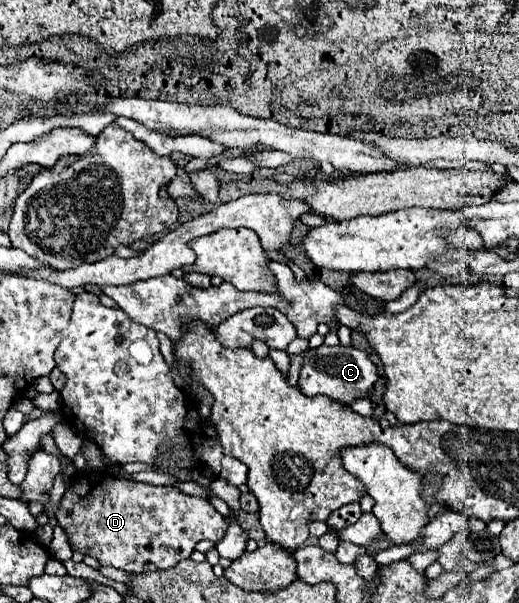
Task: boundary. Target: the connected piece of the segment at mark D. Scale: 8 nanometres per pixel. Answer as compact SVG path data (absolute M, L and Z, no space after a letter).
M90 469L90 475L88 471L76 473L70 489L64 493L60 501L60 507L54 509L54 517L58 525L64 529L64 533L68 535L68 543L74 551L98 559L100 565L110 565L134 575L170 569L178 561L188 559L198 541L206 539L216 545L228 529L228 519L224 519L210 505L208 499L184 495L176 487L156 487L156 485L138 483L130 479L118 479L118 477L114 479L114 475L106 469L98 469L98 471Z

